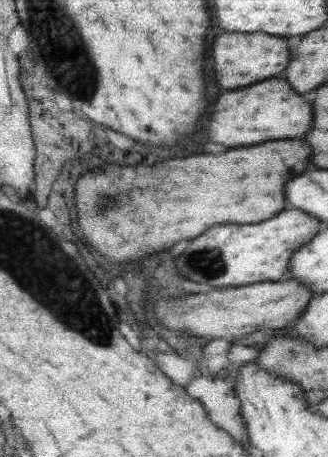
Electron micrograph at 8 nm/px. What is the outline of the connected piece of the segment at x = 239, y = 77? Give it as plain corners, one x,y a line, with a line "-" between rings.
229,33
217,35
211,49
211,61
215,71
215,83
225,89
247,87
251,83
279,75
289,65
289,43
283,37
271,37
267,33

